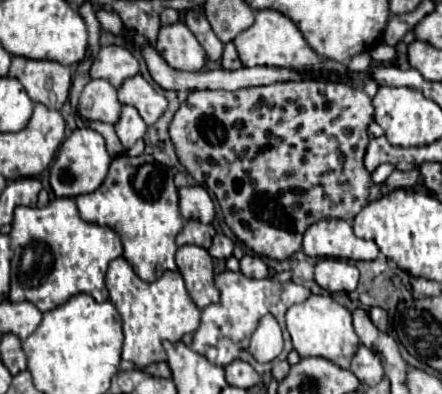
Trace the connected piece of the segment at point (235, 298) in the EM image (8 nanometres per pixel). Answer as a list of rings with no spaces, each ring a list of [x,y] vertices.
[[[232,271],[220,273],[216,277],[216,287],[220,291],[220,301],[216,305],[208,305],[202,311],[202,321],[194,333],[192,349],[220,367],[232,363],[234,359],[242,359],[242,361],[250,363],[258,373],[266,373],[272,369],[272,363],[258,363],[248,353],[248,345],[250,345],[250,335],[254,333],[258,321],[266,313],[272,313],[276,317],[276,321],[280,323],[283,332],[284,351],[282,351],[280,359],[286,359],[286,355],[292,349],[292,340],[285,324],[286,311],[290,305],[294,305],[292,293],[288,293],[284,289],[284,285],[274,283],[272,279],[248,279],[242,273],[232,273]]]

